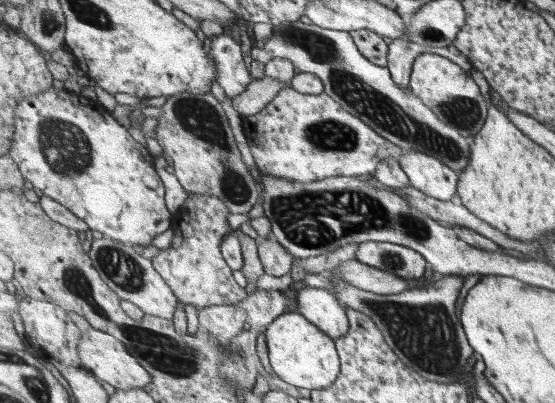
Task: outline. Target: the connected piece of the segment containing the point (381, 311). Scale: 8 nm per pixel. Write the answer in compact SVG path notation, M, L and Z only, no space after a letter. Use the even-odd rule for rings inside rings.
M463 275L437 276L429 282L426 289L412 288L398 295L380 295L376 292L367 292L342 278L334 279L332 277L335 282L335 294L339 302L345 308L349 307L369 315L374 323L377 323L377 326L381 328L382 333L388 339L390 347L397 352L398 357L408 367L415 369L420 377L438 383L463 383L469 386L472 385L473 369L475 368L475 349L469 342L460 312L456 307L458 295L460 295L460 291L464 287L464 279Z

